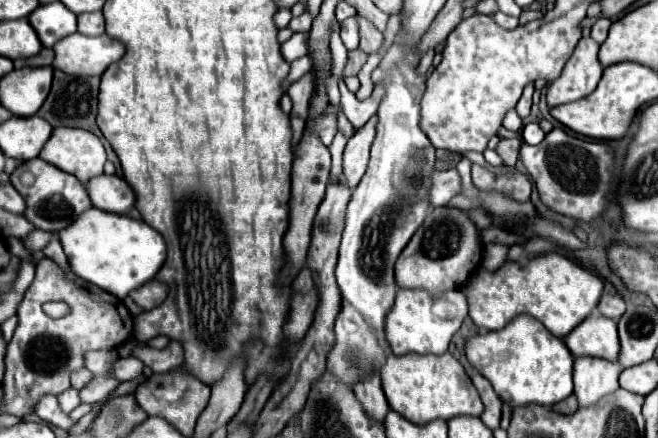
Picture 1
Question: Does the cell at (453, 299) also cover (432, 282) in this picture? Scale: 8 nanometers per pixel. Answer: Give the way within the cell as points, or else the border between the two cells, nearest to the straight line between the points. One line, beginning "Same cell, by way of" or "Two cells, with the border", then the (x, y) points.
Two cells, with the border (398, 289), (423, 289), (434, 297), (455, 288), (461, 289)

